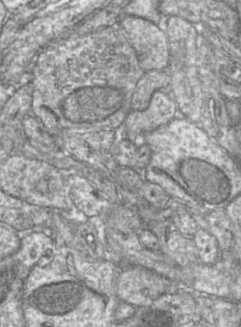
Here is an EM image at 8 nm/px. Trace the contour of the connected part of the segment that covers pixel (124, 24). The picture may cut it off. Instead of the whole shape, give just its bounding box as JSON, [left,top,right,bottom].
[119,16,169,72]

